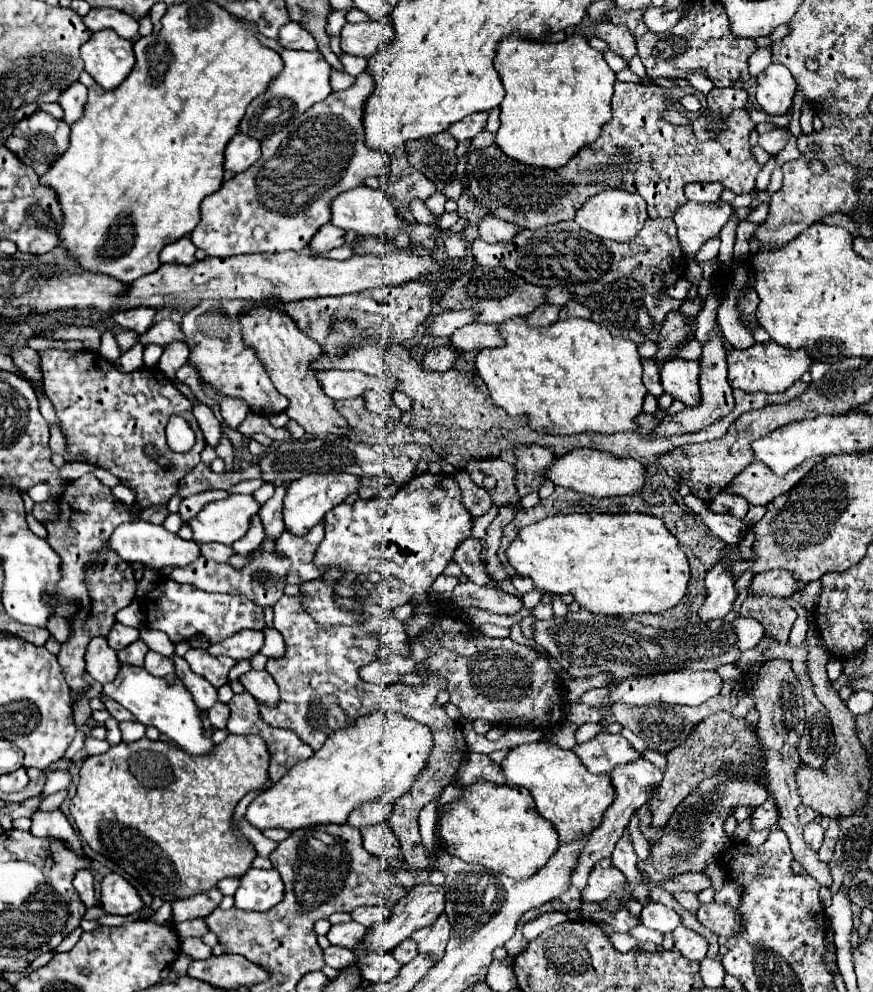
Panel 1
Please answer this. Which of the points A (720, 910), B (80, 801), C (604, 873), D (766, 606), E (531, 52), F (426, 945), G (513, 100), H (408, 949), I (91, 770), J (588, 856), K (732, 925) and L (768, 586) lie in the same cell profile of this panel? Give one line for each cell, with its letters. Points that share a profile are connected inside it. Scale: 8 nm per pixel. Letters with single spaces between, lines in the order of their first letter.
A K
B I
C
D
E G
F
H
J
L

